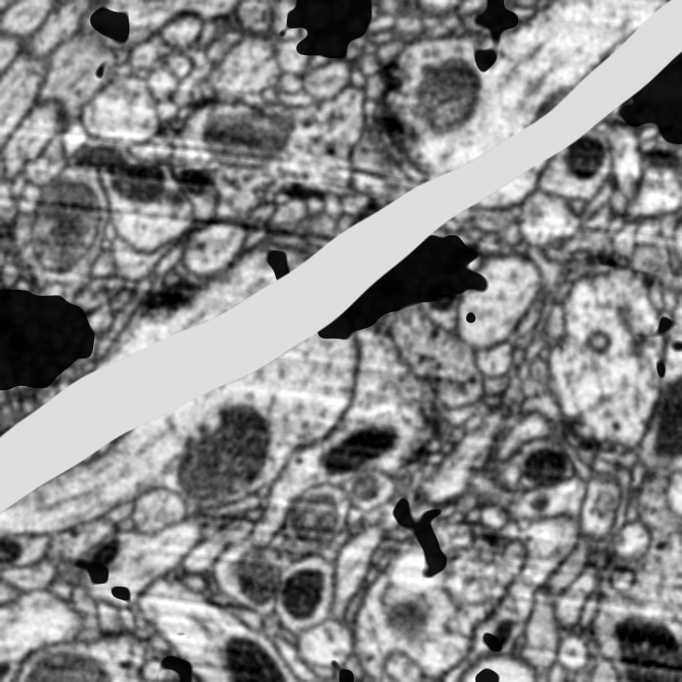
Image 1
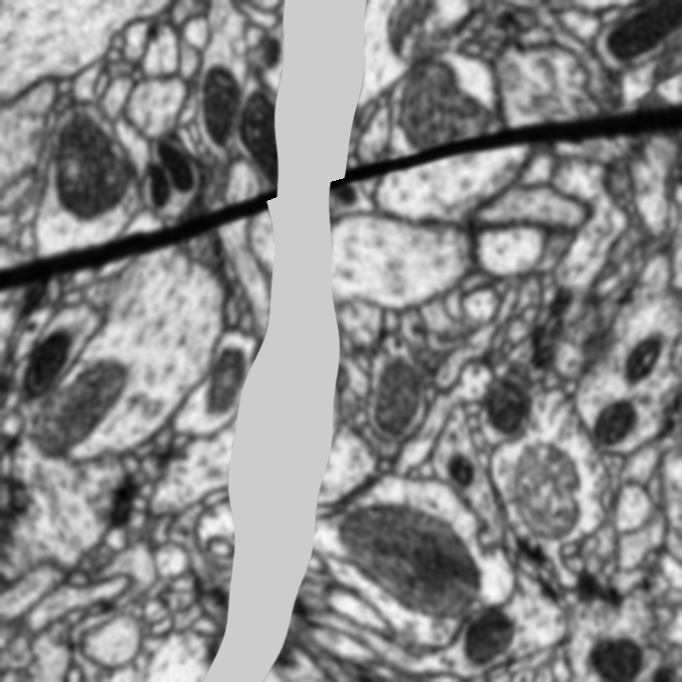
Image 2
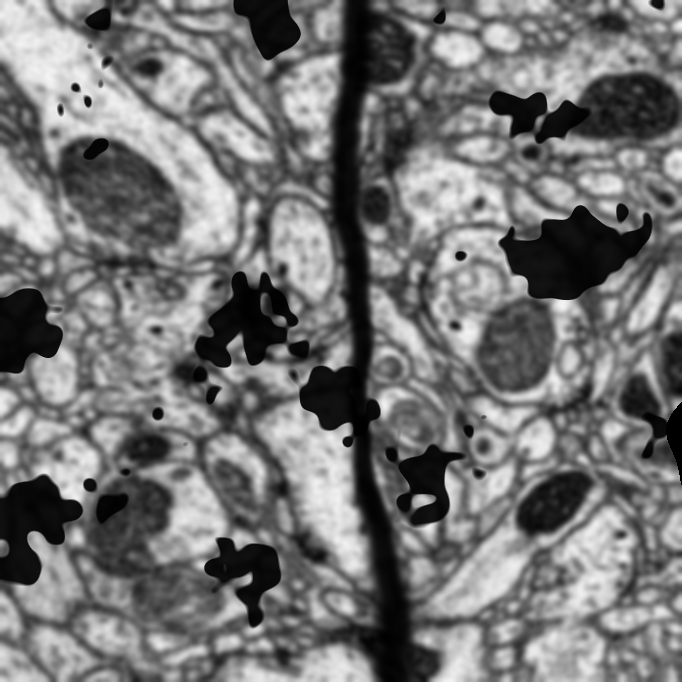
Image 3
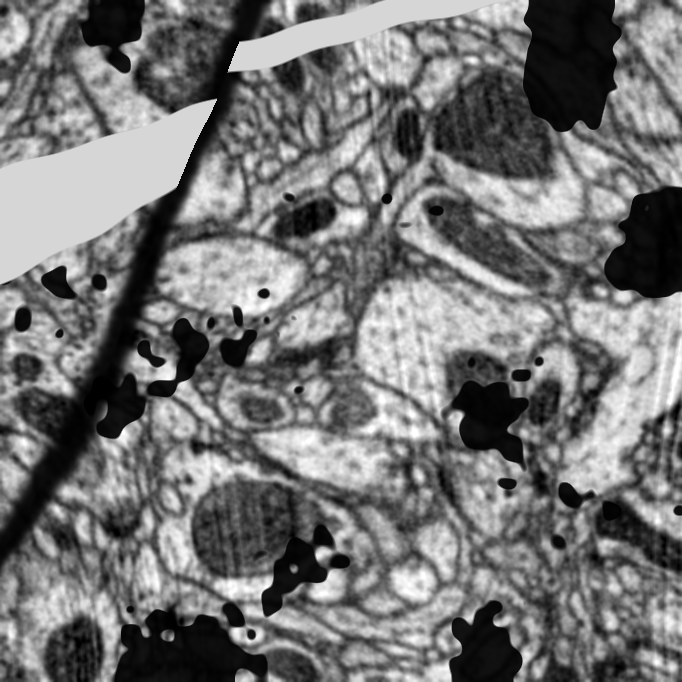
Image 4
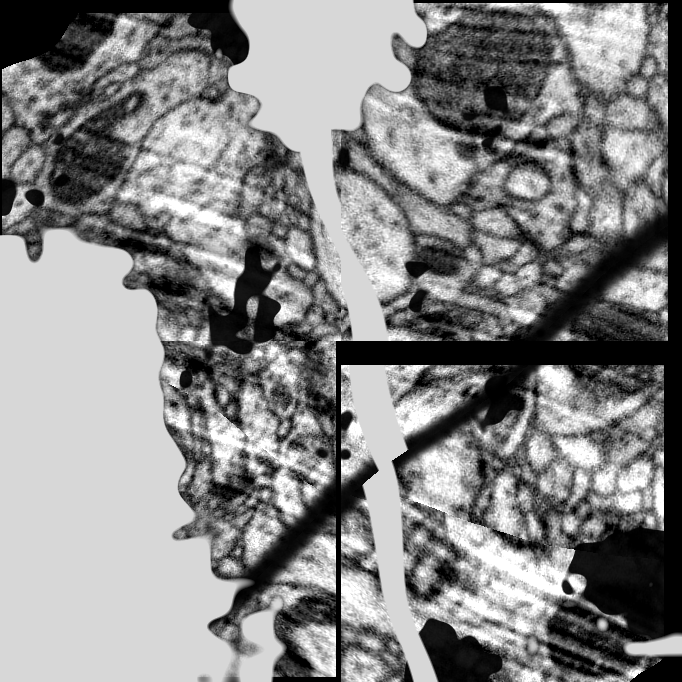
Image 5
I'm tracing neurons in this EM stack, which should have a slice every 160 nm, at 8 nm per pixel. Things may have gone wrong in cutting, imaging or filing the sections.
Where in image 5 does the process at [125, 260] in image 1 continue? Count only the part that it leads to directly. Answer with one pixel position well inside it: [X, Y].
[580, 451]

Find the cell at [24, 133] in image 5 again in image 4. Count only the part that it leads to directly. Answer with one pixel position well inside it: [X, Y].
[16, 482]

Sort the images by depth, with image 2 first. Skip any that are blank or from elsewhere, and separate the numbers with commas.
2, 4, 5, 3, 1

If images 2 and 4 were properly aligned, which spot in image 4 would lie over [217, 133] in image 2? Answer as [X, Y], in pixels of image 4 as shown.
[336, 99]

